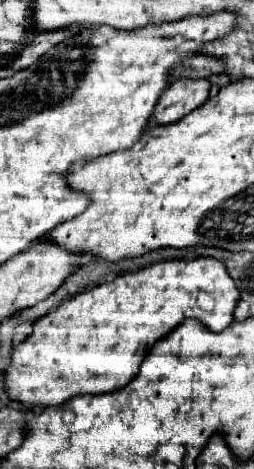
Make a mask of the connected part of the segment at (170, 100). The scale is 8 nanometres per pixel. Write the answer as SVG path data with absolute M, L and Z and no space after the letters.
M177 78L157 102L153 118L159 124L177 122L183 116L187 116L191 110L199 108L209 98L209 90L211 90L211 82L205 78L201 80Z

